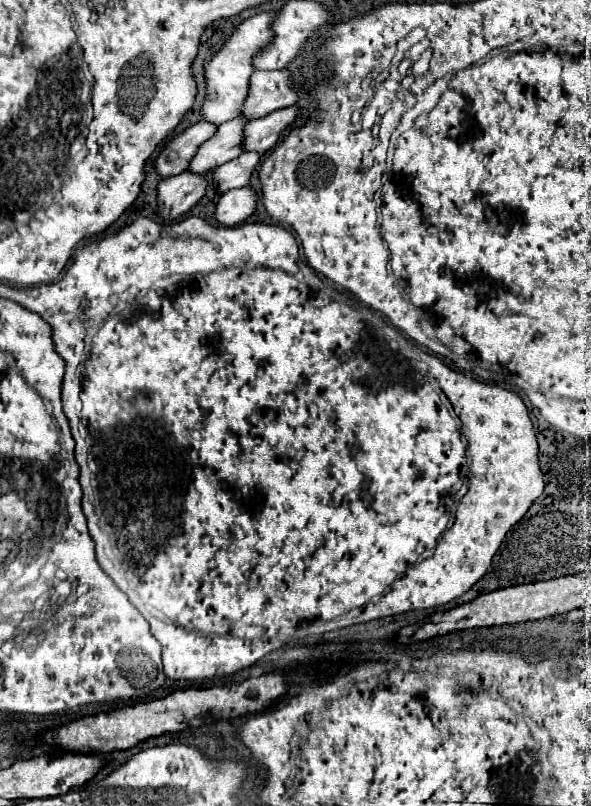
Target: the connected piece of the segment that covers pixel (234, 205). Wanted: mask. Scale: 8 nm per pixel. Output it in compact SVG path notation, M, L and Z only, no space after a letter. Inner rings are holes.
M250 185L232 189L220 197L216 205L216 219L226 227L234 227L246 221L256 211L256 201L258 195Z

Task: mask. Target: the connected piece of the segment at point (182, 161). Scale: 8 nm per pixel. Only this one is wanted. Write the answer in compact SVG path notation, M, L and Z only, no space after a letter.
M198 121L196 125L188 127L182 135L172 139L166 149L156 159L156 169L162 177L178 175L188 169L192 157L196 155L196 149L216 133L218 125L210 125L208 121Z

